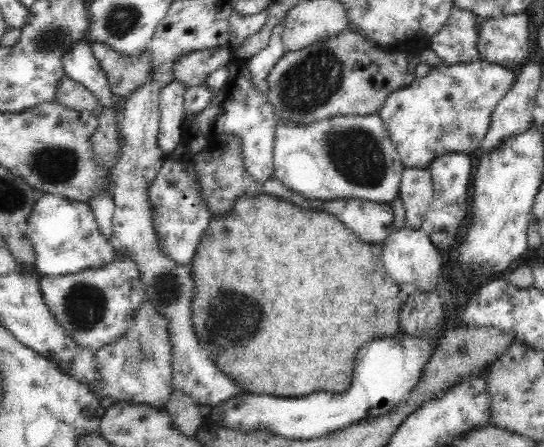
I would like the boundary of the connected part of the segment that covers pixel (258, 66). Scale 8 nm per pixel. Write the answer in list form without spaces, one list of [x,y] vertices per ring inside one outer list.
[[[280,22],[272,31],[269,45],[263,48],[258,54],[255,54],[251,59],[245,60],[251,85],[257,91],[265,93],[265,95],[269,91],[267,76],[271,72],[271,68],[277,64],[286,52],[281,36],[283,36],[283,22]]]

